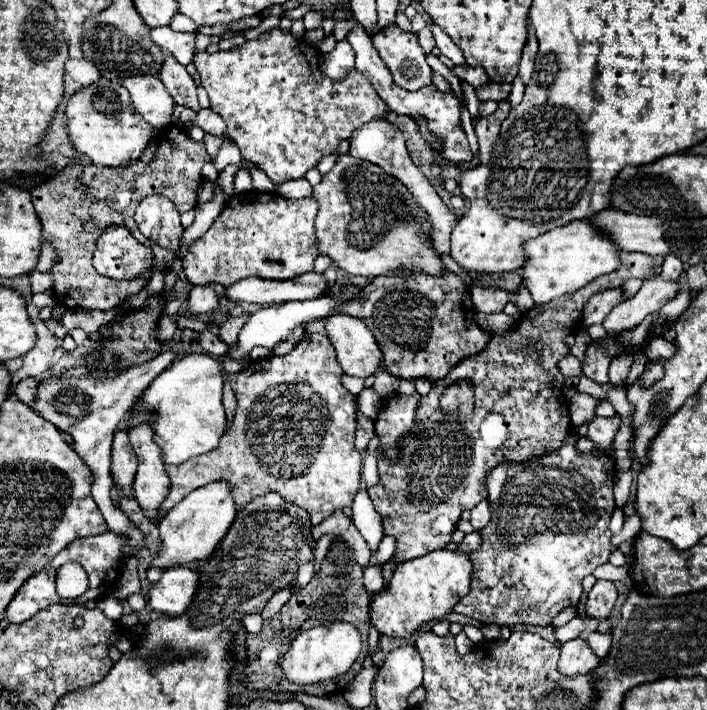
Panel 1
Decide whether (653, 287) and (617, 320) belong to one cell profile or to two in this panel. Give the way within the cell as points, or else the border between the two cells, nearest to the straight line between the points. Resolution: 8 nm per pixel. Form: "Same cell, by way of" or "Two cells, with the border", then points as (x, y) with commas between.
Same cell, by way of (635, 305)

